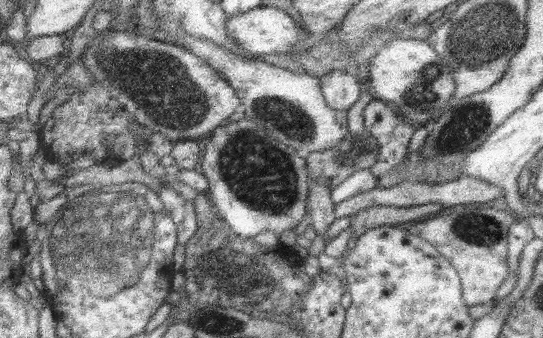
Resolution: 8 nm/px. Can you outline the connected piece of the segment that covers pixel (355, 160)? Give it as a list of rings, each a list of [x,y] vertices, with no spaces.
[[[365,129],[359,136],[348,134],[340,144],[327,151],[314,151],[305,156],[309,175],[324,179],[334,190],[354,173],[371,169],[380,155],[377,138]]]

